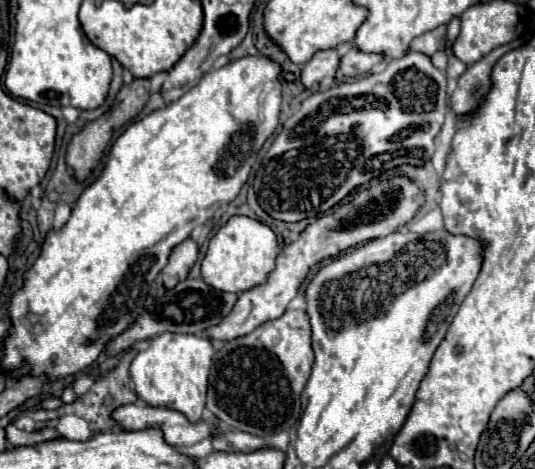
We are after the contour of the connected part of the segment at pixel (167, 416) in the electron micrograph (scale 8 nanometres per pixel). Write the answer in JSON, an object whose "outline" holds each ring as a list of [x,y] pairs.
{"outline":[[[126,404],[118,406],[112,412],[112,420],[118,422],[118,426],[126,432],[136,432],[136,430],[148,430],[148,428],[158,428],[164,434],[164,440],[170,446],[184,444],[192,446],[200,442],[202,438],[210,436],[210,430],[214,430],[216,420],[200,420],[198,424],[190,424],[184,414],[168,408],[154,408],[148,404]]]}

